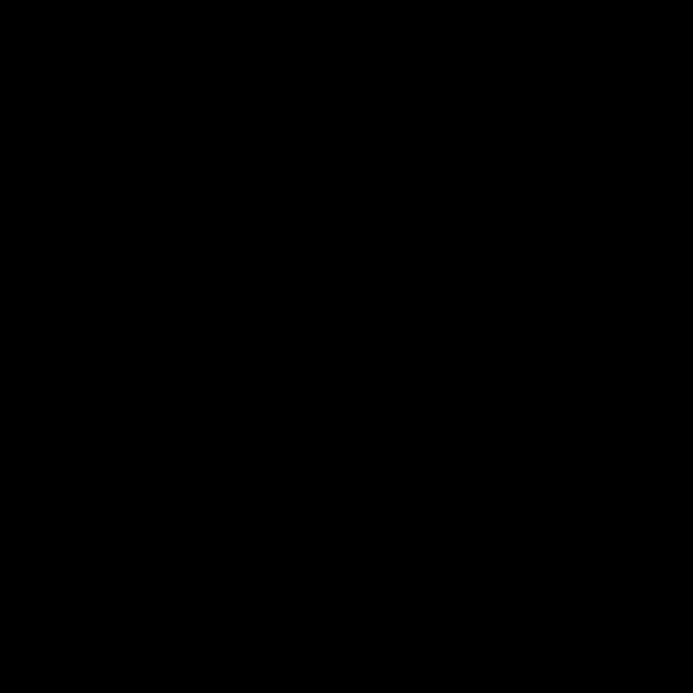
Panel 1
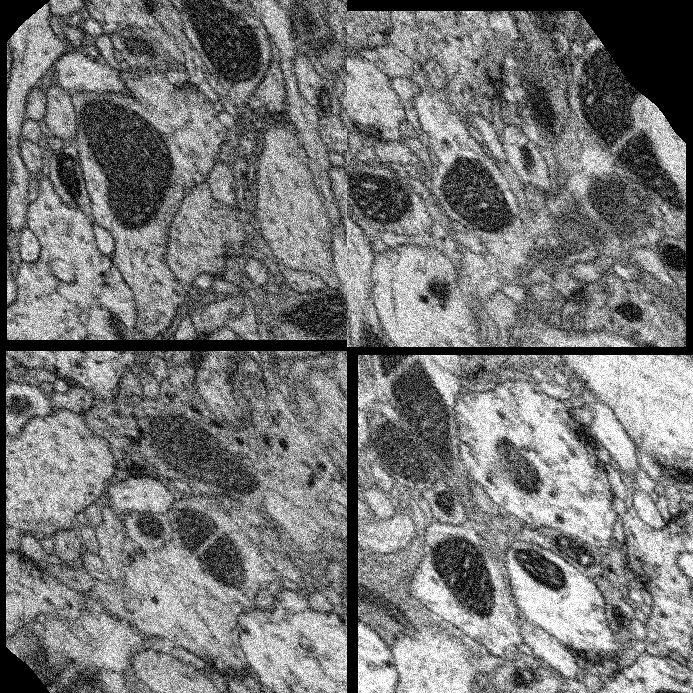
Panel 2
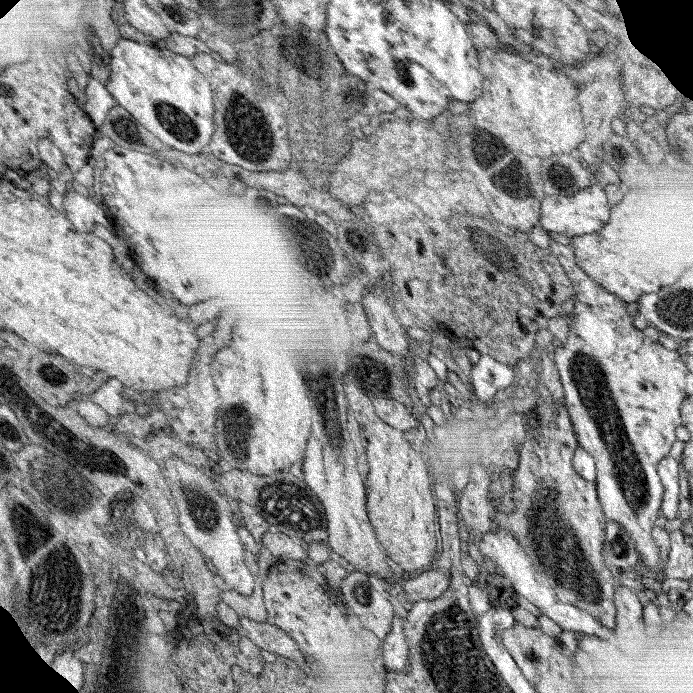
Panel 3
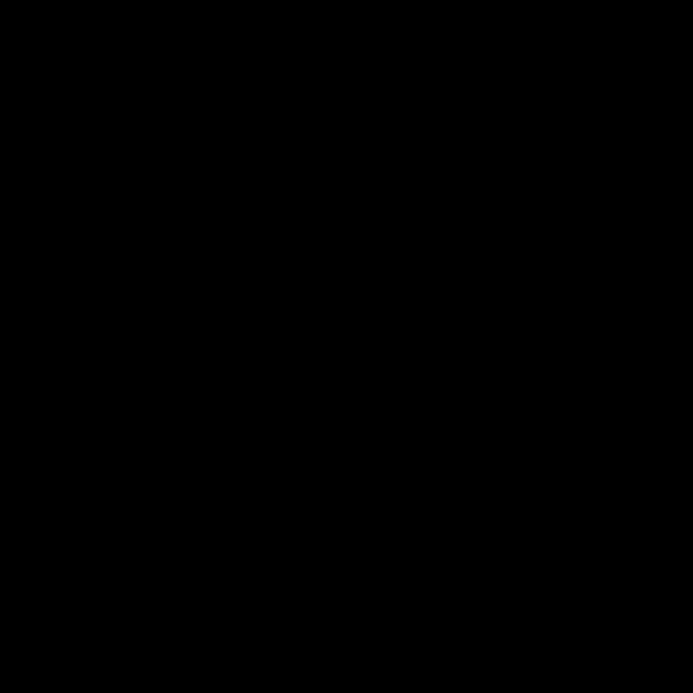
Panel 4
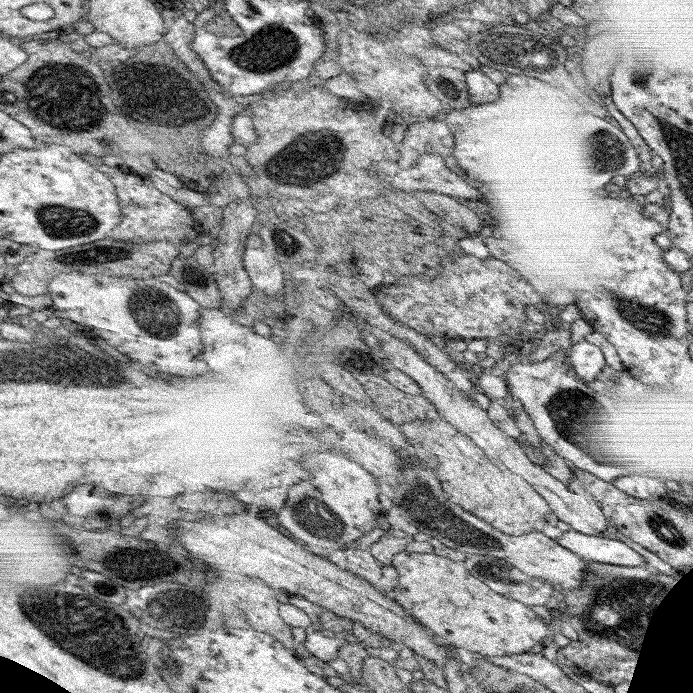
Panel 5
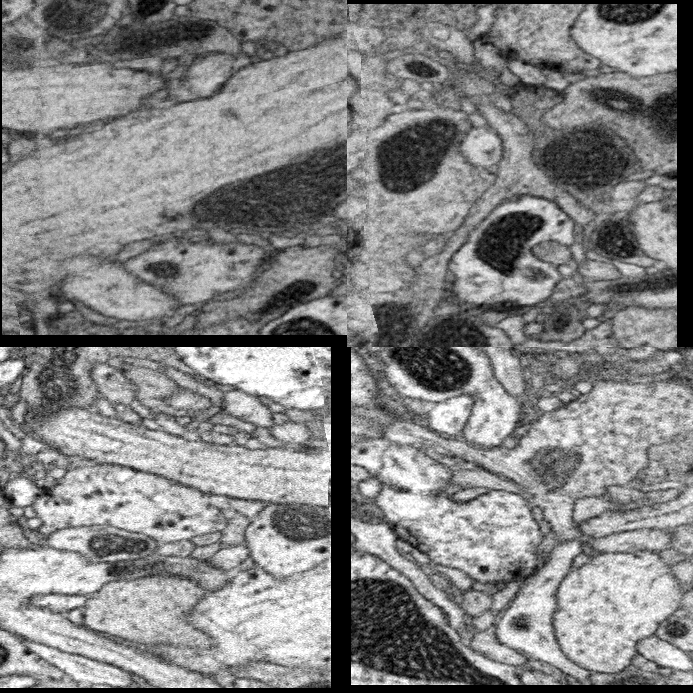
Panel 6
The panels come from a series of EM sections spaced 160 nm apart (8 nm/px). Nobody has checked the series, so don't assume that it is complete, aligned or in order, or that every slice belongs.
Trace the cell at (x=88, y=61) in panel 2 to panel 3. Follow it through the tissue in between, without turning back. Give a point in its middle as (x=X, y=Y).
(x=499, y=544)

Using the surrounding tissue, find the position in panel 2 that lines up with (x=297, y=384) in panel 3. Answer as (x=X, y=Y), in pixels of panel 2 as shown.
(x=386, y=317)

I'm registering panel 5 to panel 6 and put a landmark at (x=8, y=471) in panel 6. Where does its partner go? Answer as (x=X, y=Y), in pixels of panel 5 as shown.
(x=575, y=683)

